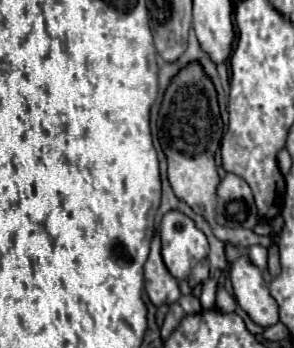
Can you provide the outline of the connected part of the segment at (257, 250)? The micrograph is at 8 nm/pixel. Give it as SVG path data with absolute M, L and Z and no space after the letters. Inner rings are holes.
M252 245L252 247L250 247L250 259L252 259L260 269L264 269L264 277L266 277L266 281L270 283L272 277L266 273L266 255L268 255L268 249L266 249L266 247L262 247L262 245Z

